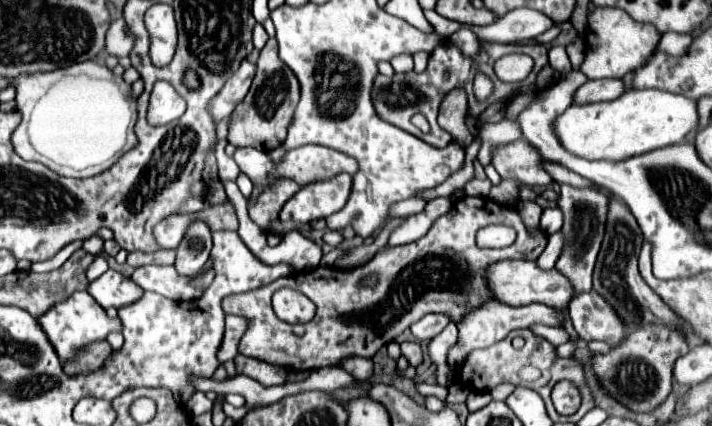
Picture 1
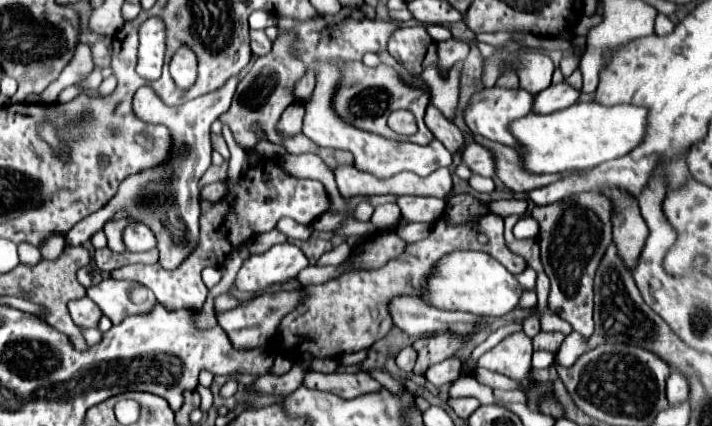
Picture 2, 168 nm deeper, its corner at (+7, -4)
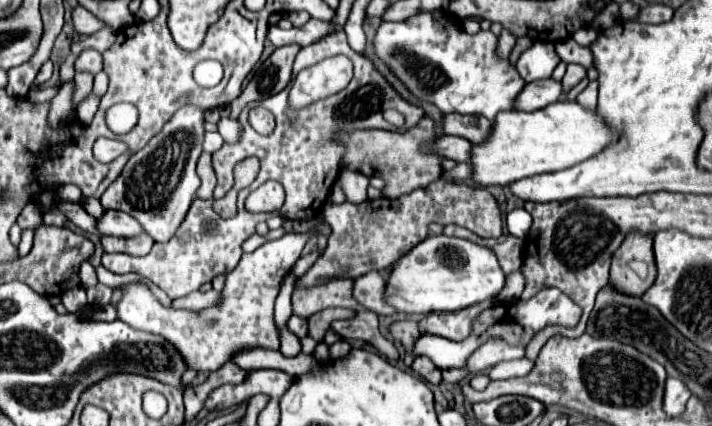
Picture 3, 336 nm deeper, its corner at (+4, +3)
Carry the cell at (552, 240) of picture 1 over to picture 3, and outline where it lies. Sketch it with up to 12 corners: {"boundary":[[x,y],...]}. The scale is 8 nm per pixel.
{"boundary":[[522,272],[506,278],[500,300],[520,298],[524,290]]}

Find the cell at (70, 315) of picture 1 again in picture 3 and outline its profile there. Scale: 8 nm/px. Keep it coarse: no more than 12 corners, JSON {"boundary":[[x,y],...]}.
{"boundary":[[84,288],[60,296],[68,312],[78,312],[88,304]]}

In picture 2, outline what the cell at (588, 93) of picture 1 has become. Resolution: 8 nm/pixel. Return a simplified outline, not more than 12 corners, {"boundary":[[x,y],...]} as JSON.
{"boundary":[[551,85],[535,95],[535,113],[555,113],[579,103],[581,89]]}

